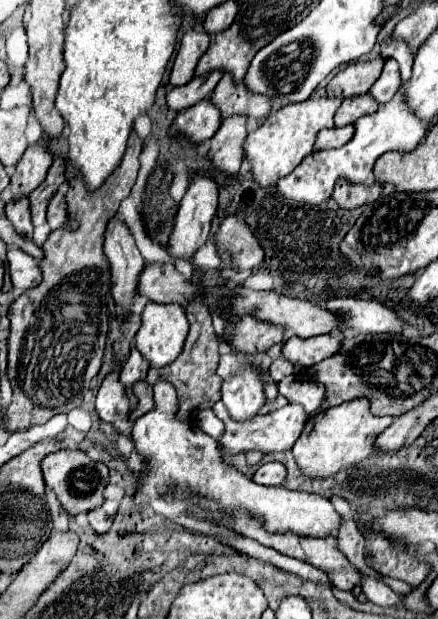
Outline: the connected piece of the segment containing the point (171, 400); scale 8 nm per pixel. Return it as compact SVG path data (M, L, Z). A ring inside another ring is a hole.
M159 380L155 384L155 410L147 412L133 424L131 440L135 446L135 454L141 456L145 462L139 476L137 476L137 492L135 492L135 506L151 500L171 500L183 502L185 506L195 500L195 514L205 518L205 508L199 506L199 500L211 500L221 510L221 520L227 520L231 510L245 510L251 516L261 518L261 524L267 532L293 532L303 538L325 538L339 532L343 518L335 512L335 506L329 498L311 494L311 492L297 492L287 490L283 486L259 486L245 474L241 474L235 466L223 460L219 444L201 432L195 424L187 424L175 418L177 412L177 394L169 382ZM191 448L203 448L203 460L197 462L191 456ZM157 486L165 490L159 492Z

